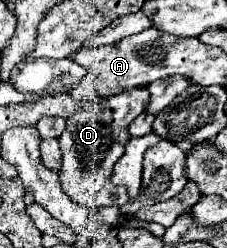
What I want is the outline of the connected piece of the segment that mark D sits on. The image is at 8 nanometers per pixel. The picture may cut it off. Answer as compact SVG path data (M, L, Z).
M147 86L131 88L127 92L119 92L119 96L103 98L103 108L97 112L79 108L79 112L67 118L67 128L59 138L63 152L59 182L63 192L73 202L89 208L99 208L99 206L123 206L129 200L125 188L119 188L111 182L111 170L113 164L123 156L127 140L131 138L127 126L144 112L148 100Z

